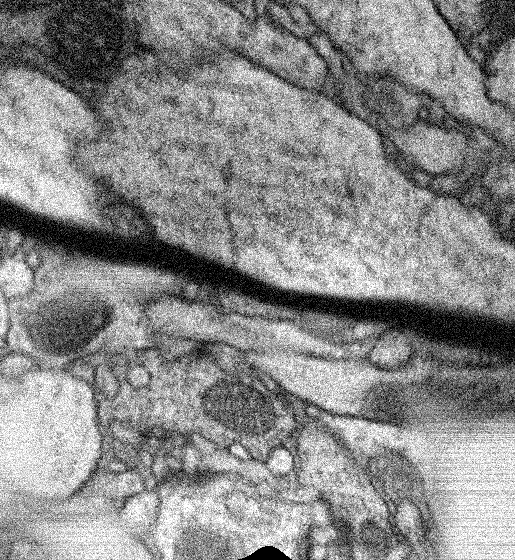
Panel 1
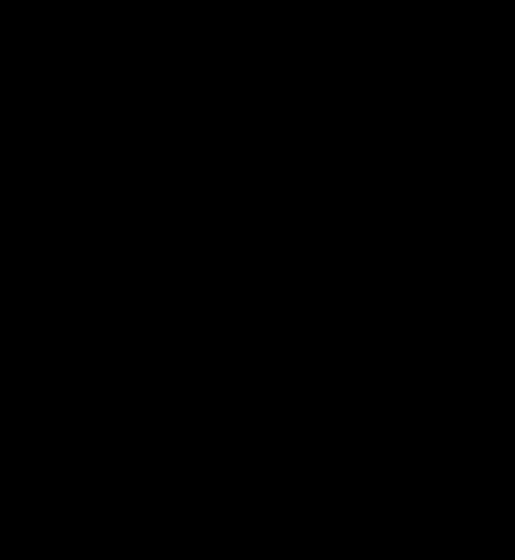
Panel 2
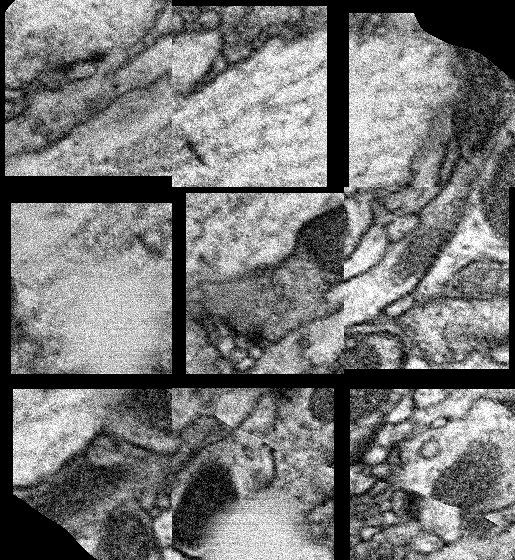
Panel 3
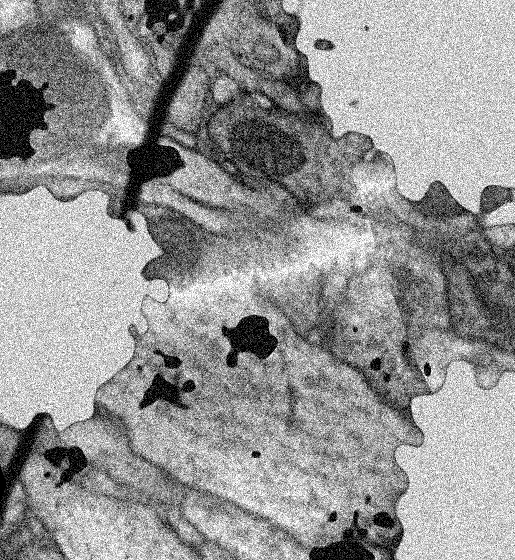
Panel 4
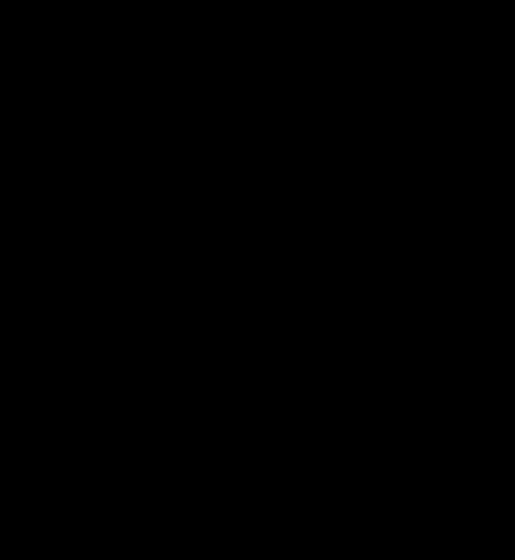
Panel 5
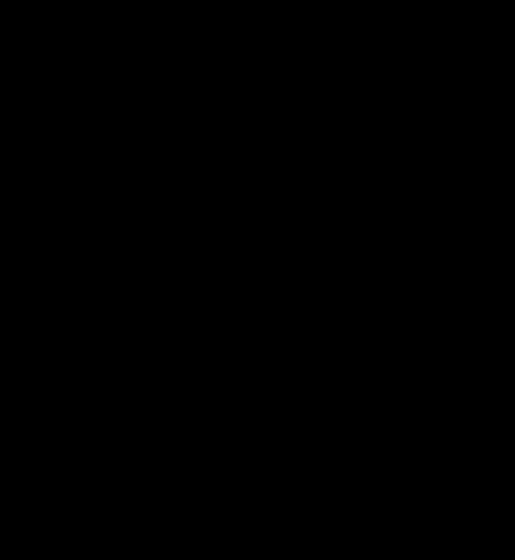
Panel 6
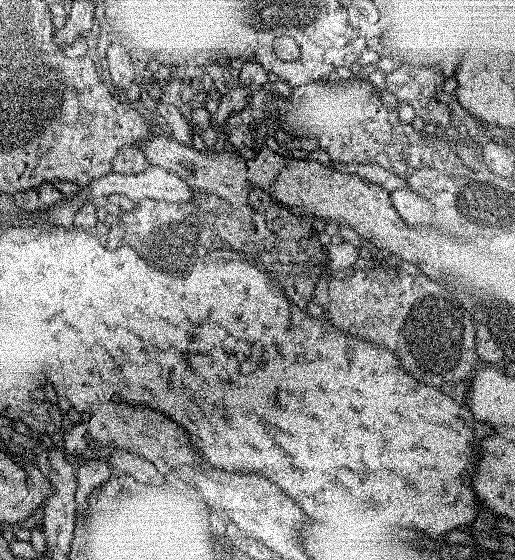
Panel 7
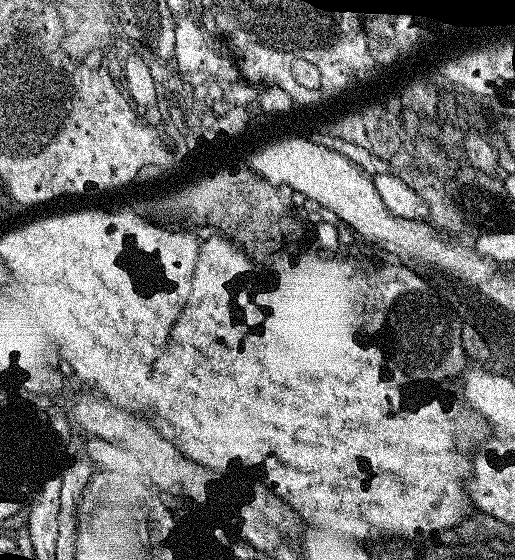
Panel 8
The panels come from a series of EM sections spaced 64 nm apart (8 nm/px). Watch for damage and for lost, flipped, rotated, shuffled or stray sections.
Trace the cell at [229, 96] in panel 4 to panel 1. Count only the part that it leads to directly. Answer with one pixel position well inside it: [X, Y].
[280, 463]

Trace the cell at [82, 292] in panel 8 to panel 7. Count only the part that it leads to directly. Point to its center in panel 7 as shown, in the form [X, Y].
[212, 342]

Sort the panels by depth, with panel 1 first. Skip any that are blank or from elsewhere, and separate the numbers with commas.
1, 4, 3, 7, 8

